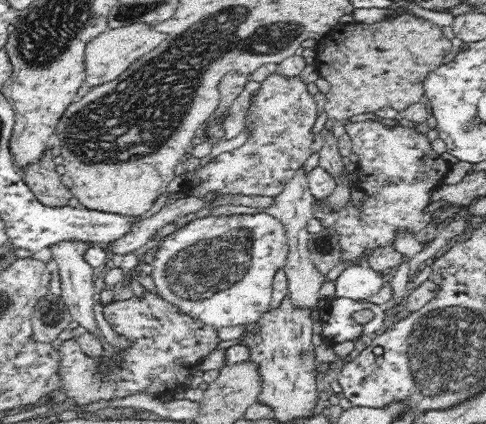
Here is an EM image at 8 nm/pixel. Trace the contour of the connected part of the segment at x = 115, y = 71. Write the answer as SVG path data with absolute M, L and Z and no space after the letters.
M135 23L123 28L108 29L97 35L86 44L85 48L85 84L90 88L100 84L106 84L120 76L132 62L154 50L166 34L156 31L154 24Z

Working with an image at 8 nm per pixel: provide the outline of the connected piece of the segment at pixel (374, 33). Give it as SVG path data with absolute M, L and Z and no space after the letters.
M409 12L405 15L396 14L373 24L347 23L336 26L317 42L314 61L320 76L330 82L330 91L325 94L328 120L336 122L360 113L376 113L384 106L400 111L423 101L423 82L426 75L442 64L442 58L451 48L452 43L444 36L442 28Z

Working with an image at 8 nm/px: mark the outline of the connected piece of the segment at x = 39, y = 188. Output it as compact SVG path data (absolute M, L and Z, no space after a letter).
M48 147L39 162L24 166L23 182L30 187L38 202L56 208L56 206L66 206L73 193L71 188L62 184L53 158Z

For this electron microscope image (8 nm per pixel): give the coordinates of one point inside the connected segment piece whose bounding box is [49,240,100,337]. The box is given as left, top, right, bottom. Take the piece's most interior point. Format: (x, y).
(77, 287)

